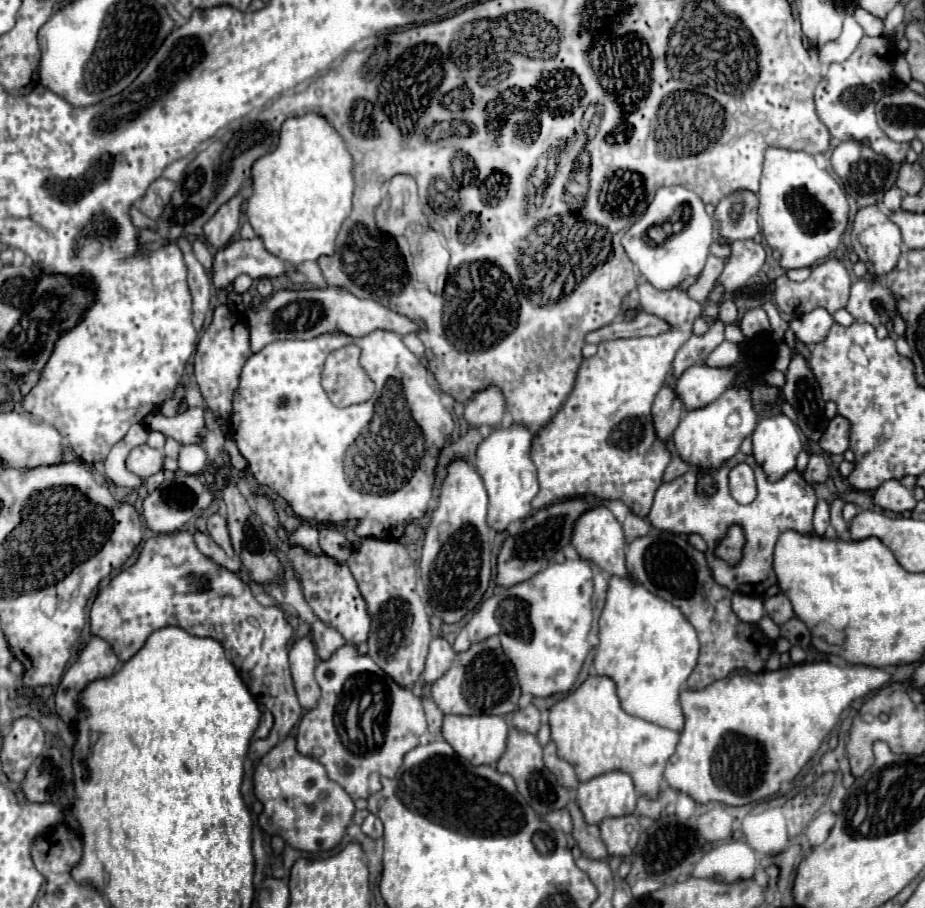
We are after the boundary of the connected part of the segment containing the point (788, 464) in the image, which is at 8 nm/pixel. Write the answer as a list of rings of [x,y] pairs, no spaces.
[[[782,413],[760,417],[752,435],[754,459],[760,463],[768,479],[782,479],[796,467],[796,457],[802,451],[802,435],[798,427]]]

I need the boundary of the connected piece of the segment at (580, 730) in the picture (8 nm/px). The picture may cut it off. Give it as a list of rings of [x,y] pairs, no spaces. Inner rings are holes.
[[[588,677],[574,693],[558,701],[550,709],[550,727],[560,759],[574,765],[580,781],[594,779],[608,771],[624,771],[632,775],[636,791],[648,799],[658,797],[662,771],[680,739],[672,729],[628,715],[620,707],[614,681],[608,677]]]

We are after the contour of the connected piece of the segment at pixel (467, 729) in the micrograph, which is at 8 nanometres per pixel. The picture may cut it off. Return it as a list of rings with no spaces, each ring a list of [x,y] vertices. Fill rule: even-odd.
[[[446,715],[442,735],[452,745],[452,749],[460,757],[468,759],[472,765],[494,765],[500,759],[500,755],[504,755],[504,747],[508,741],[508,723],[500,715]]]

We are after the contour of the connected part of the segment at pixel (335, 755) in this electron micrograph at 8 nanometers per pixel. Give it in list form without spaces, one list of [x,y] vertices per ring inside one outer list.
[[[344,645],[328,661],[320,661],[316,667],[316,681],[322,689],[322,697],[318,707],[308,711],[298,725],[298,751],[318,759],[326,767],[328,777],[352,799],[368,799],[372,793],[382,789],[380,777],[394,777],[404,755],[414,749],[426,733],[422,701],[412,691],[402,689],[396,681],[384,675],[384,671],[380,671],[368,655],[360,655],[354,645]]]

